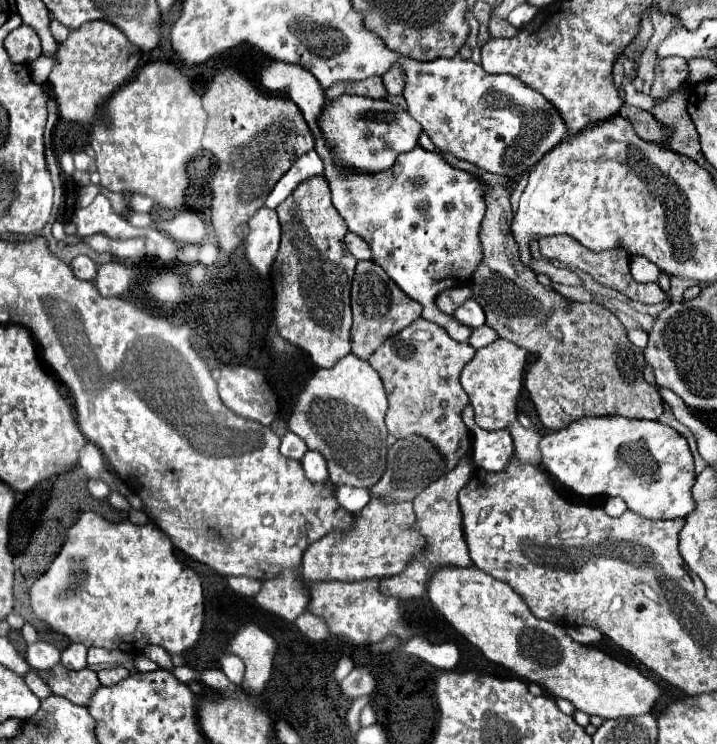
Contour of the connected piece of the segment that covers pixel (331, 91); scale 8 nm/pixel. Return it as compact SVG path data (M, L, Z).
M380 76L352 82L352 86L330 86L326 90L326 98L338 98L338 94L358 94L358 96L368 96L374 100L386 100L386 96L388 96Z

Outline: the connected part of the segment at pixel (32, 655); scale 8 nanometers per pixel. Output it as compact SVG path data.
M34 642L26 646L26 662L36 670L48 670L60 662L60 650L48 642Z

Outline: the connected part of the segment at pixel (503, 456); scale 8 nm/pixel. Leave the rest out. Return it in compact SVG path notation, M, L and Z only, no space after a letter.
M472 406L464 410L464 424L473 433L472 456L475 467L490 474L502 472L514 454L512 436L508 434L508 430L500 430L500 432L482 430L474 421Z

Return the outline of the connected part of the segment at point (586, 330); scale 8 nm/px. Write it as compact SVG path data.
M520 176L512 178L510 186L490 186L480 178L486 190L484 198L488 210L480 226L482 262L474 270L468 286L474 292L472 298L486 312L486 324L496 330L500 338L510 340L532 354L532 362L526 372L526 390L536 404L536 412L542 424L548 430L562 430L584 416L624 416L636 420L658 420L664 410L662 394L658 386L652 386L644 380L644 354L626 338L626 328L622 326L622 322L598 302L572 302L572 306L564 310L564 306L560 306L560 298L556 298L556 294L548 294L548 290L540 290L536 274L522 264L518 244L510 228L514 216L510 196L518 180Z

